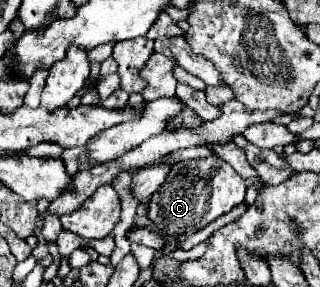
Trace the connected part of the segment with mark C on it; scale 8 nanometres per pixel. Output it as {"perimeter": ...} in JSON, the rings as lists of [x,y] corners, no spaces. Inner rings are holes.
{"perimeter":[[[211,155],[205,159],[189,159],[171,167],[169,177],[161,185],[157,193],[153,193],[149,203],[149,219],[157,225],[157,229],[169,237],[191,235],[223,213],[231,211],[235,205],[245,199],[245,183],[237,177],[231,165],[225,165],[221,157]],[[189,171],[189,173],[185,173]]]}

